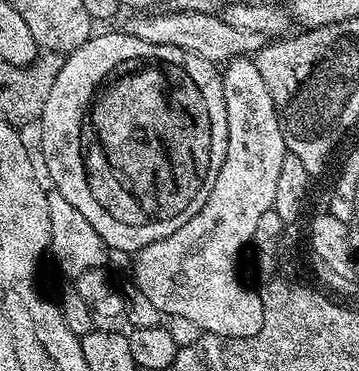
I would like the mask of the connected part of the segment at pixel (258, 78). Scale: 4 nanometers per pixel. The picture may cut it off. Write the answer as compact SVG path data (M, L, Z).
M241 58L231 61L223 69L224 101L226 102L226 126L228 139L223 141L222 153L224 161L219 161L212 178L210 194L204 197L204 203L198 214L186 222L186 226L178 226L174 234L162 238L158 242L150 242L145 248L135 253L132 264L134 286L158 306L165 317L177 316L190 318L200 327L201 333L213 332L234 340L245 340L247 336L258 334L264 321L264 306L260 301L260 292L247 292L236 277L236 263L240 260L240 251L251 245L254 229L258 227L258 218L272 208L274 190L278 190L278 174L282 171L282 158L286 151L280 116L276 113L274 98L270 98L270 90L266 82L262 82L262 74L258 74L255 59Z

